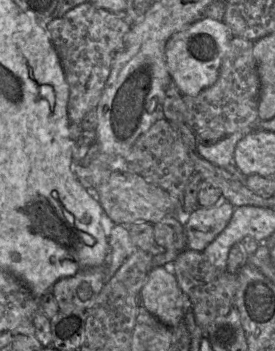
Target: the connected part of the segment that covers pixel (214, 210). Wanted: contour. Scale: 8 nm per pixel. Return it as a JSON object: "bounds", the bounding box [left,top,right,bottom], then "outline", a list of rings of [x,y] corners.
{"bounds":[184,199,236,252],"outline":[[[223,199],[213,207],[198,208],[191,214],[184,216],[186,249],[203,252],[227,227],[234,208],[236,207]]]}

